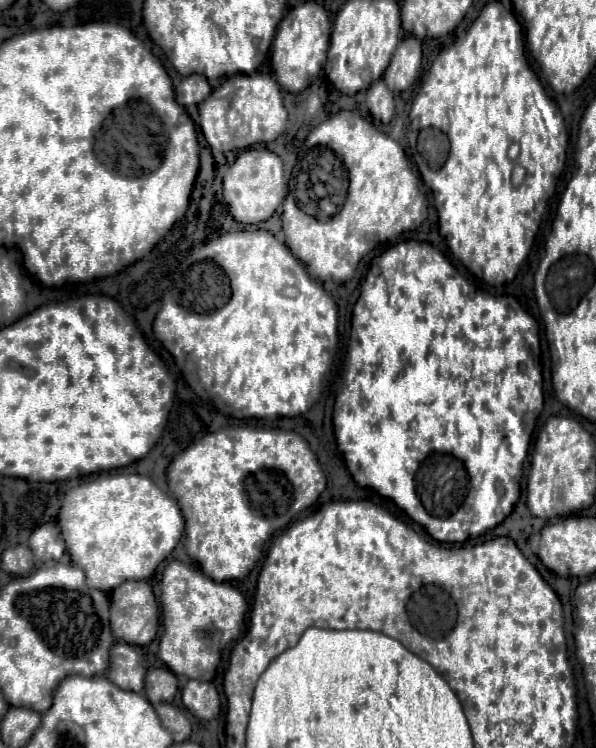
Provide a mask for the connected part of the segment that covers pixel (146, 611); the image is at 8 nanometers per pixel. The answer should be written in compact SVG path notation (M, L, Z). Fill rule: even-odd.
M128 580L116 590L112 590L112 608L110 608L110 624L116 640L134 646L146 646L154 640L158 632L158 602L154 592L146 580Z

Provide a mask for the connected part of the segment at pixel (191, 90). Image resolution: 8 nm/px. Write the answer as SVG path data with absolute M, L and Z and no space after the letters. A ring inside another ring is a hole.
M194 74L188 76L180 82L180 86L176 88L176 100L182 106L190 106L190 104L200 104L200 100L204 100L210 94L210 84L204 76Z

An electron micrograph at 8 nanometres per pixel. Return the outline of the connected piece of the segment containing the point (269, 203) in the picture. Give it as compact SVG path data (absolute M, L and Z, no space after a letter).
M268 148L244 150L236 162L226 170L223 178L222 194L224 202L232 212L234 220L240 224L258 224L268 220L276 208L286 198L286 180L282 170L282 160Z

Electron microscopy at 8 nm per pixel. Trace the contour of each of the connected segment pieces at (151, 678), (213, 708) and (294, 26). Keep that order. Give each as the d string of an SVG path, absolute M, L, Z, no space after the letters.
M168 668L148 670L144 694L148 696L150 702L154 702L154 706L160 702L172 702L176 690L178 690L178 680Z
M188 680L182 690L182 702L196 718L210 720L220 712L220 696L212 682Z
M306 2L292 8L280 22L274 42L272 42L272 68L278 84L288 92L302 92L312 78L316 78L324 66L328 52L328 36L332 32L332 22L328 12L316 2Z

